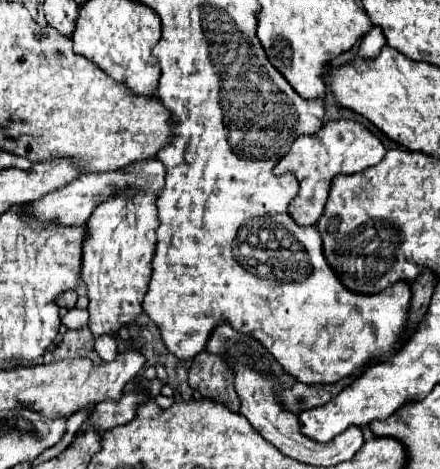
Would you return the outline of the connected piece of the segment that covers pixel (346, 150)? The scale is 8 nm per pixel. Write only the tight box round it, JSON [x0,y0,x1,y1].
[275,120,387,226]

